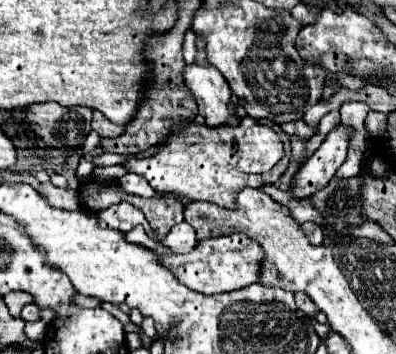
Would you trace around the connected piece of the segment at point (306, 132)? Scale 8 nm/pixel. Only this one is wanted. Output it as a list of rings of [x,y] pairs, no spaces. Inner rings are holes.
[[[300,119],[300,121],[292,121],[292,123],[282,123],[280,127],[282,127],[282,131],[284,131],[286,135],[294,135],[294,137],[298,137],[298,139],[310,139],[312,135],[318,133],[316,127],[308,127],[302,119]]]

